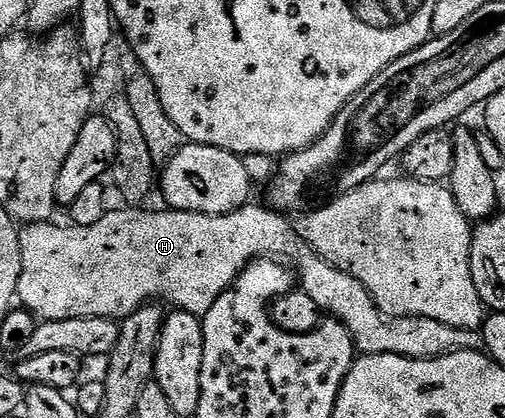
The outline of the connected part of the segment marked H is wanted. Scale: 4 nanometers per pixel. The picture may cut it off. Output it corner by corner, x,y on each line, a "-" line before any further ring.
248,204
228,214
202,214
170,208
111,208
105,216
101,216
101,220
97,220
97,224
88,226
55,226
54,221
24,225
19,232
21,276
17,291
18,301
30,310
36,319
45,322
70,318
122,320
159,298
171,298
172,307
202,316
209,312
209,308
213,308
217,296
221,296
234,284
235,278
249,263
257,258
278,256
294,267
301,288
306,294
313,296
320,311
338,319
349,328
351,339
355,341
356,351
360,355
396,354
406,358
436,358
451,354
454,350
484,349
480,331
453,328
449,324
443,324
441,320
431,320
425,316
391,318
381,312
373,296
369,296
365,284
361,284
361,280
353,280
349,272
341,272
341,268
329,264
317,254
300,236
298,229
283,219
286,217
280,211
266,205
255,205

